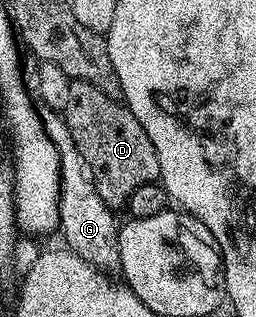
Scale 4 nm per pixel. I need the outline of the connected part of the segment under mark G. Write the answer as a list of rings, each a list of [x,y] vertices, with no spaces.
[[[45,109],[42,114],[44,130],[49,140],[60,153],[60,224],[59,233],[64,233],[63,245],[72,253],[82,256],[96,270],[116,272],[120,269],[120,226],[113,207],[106,205],[94,185],[94,172],[86,164],[86,156],[78,152],[70,136],[68,126],[57,111]]]

